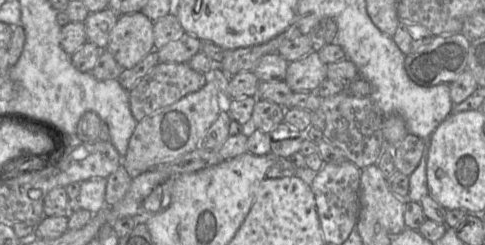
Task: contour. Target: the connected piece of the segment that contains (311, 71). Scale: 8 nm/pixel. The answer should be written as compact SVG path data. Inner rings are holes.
M311 51L297 61L289 63L284 81L294 93L311 92L327 79L327 65L319 57L318 51Z

